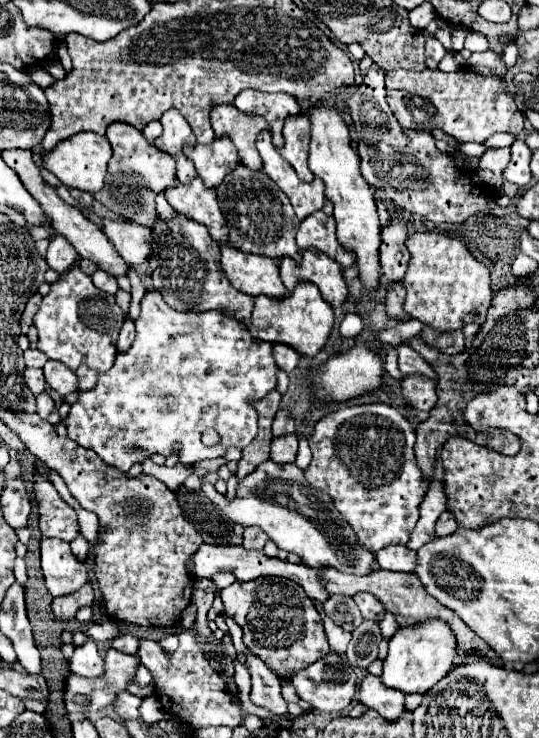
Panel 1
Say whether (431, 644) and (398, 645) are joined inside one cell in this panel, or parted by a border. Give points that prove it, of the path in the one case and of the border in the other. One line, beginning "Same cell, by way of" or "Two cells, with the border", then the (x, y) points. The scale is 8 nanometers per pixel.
Same cell, by way of (410, 644)

